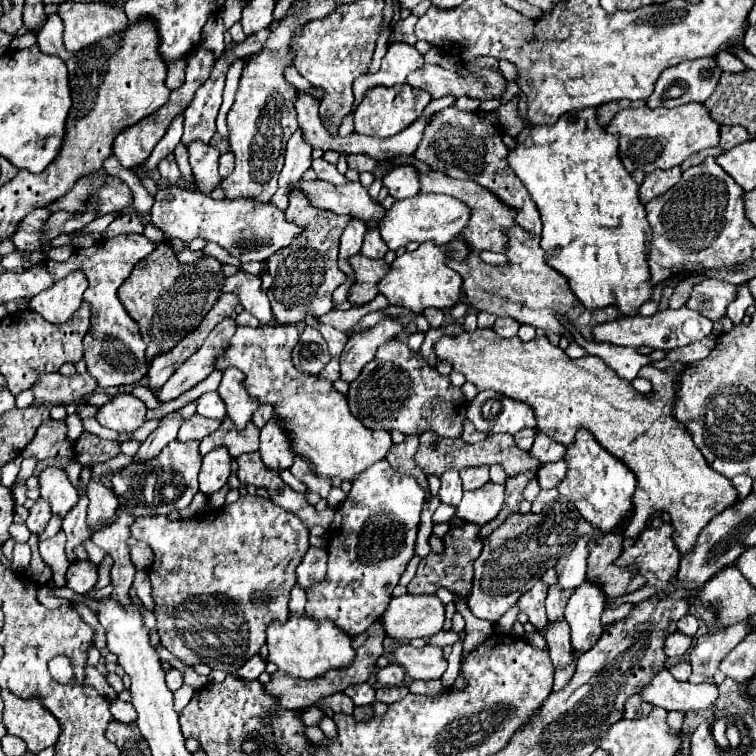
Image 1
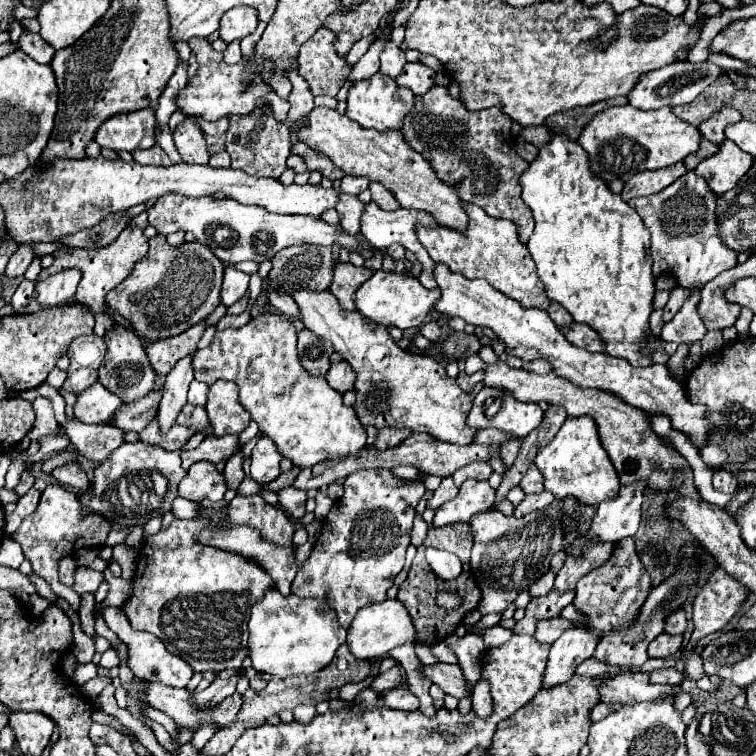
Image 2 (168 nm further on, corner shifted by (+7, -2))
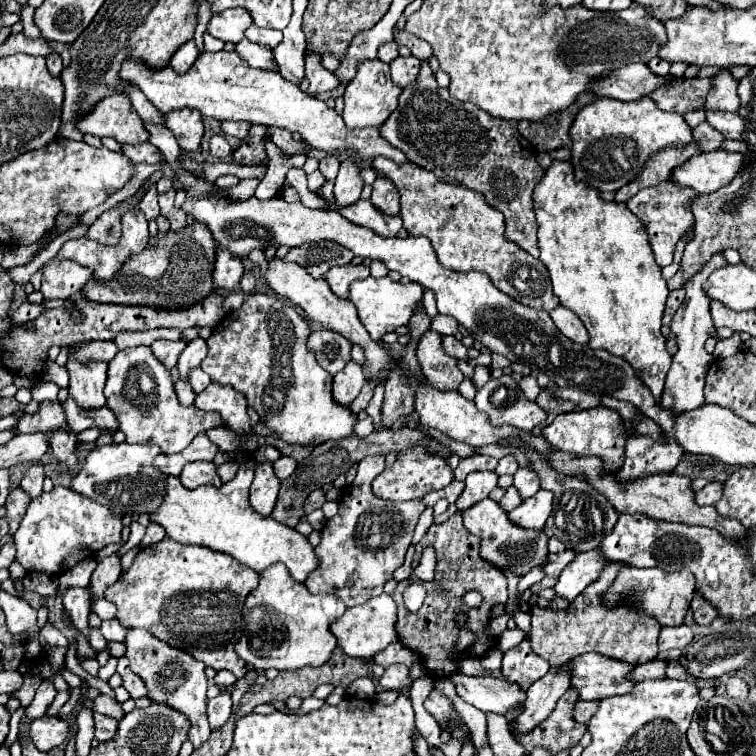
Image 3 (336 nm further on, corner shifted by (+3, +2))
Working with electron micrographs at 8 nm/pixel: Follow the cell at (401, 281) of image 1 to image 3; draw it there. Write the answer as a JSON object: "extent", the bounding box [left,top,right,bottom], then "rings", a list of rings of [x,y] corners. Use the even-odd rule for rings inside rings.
{"extent":[348,277,424,339],"rings":[[[368,277],[368,279],[352,283],[348,299],[356,305],[358,317],[364,323],[370,337],[382,339],[384,333],[396,331],[400,325],[408,325],[408,319],[414,315],[416,305],[422,303],[424,299],[424,287],[414,281],[400,283],[400,281],[392,281],[390,277],[380,277],[380,279]]]}

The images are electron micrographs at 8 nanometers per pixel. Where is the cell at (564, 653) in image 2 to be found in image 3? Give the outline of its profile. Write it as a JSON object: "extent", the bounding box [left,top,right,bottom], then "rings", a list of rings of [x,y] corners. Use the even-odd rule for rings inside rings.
{"extent":[516,667,570,733],"rings":[[[550,667],[550,671],[534,681],[526,691],[526,703],[524,713],[516,717],[516,733],[532,731],[532,727],[540,725],[548,713],[554,711],[556,701],[564,695],[564,691],[570,687],[570,671]]]}

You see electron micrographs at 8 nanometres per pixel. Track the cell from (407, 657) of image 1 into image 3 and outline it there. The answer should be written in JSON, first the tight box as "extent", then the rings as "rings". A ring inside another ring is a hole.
{"extent":[448,671,526,713],"rings":[[[460,671],[454,675],[448,675],[448,679],[454,683],[458,695],[474,705],[476,709],[488,713],[506,713],[508,707],[516,707],[516,703],[524,703],[526,693],[518,687],[512,687],[500,677],[468,677]]]}

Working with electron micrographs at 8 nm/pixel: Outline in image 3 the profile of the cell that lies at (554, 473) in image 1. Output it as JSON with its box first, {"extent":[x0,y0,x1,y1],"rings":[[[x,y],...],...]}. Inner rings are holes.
{"extent":[514,467,540,499],"rings":[[[528,467],[518,469],[518,471],[516,471],[516,475],[514,475],[514,487],[520,491],[522,499],[532,497],[532,495],[540,489],[538,475],[536,475],[532,469],[528,469]]]}

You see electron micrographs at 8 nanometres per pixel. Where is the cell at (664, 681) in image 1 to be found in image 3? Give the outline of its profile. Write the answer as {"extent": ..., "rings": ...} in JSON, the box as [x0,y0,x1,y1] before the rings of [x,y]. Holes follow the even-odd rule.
{"extent":[572,653,634,701],"rings":[[[582,653],[572,663],[572,687],[578,689],[580,699],[594,701],[614,695],[624,695],[634,689],[634,681],[628,679],[634,665],[616,661],[598,653]]]}

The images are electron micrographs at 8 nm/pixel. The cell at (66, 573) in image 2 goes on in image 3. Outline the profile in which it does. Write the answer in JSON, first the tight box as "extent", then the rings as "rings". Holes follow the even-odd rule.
{"extent":[62,587,90,635],"rings":[[[66,587],[62,589],[62,601],[66,611],[72,615],[74,625],[88,635],[88,613],[90,613],[90,591],[80,587]]]}

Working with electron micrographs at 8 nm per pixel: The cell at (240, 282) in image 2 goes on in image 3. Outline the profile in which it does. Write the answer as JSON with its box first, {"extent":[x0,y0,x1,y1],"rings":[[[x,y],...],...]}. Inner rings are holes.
{"extent":[214,247,244,291],"rings":[[[218,247],[218,251],[216,251],[216,273],[214,273],[216,287],[222,287],[226,291],[236,291],[242,275],[244,275],[242,261],[232,259],[232,255],[228,255],[228,251]]]}

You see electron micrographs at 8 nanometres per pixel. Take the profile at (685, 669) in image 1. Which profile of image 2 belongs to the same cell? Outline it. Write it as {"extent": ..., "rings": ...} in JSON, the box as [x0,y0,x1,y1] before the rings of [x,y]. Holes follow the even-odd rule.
{"extent":[650,669,682,685],"rings":[[[658,669],[650,673],[650,683],[660,683],[660,685],[676,685],[682,683],[682,673],[676,669]]]}

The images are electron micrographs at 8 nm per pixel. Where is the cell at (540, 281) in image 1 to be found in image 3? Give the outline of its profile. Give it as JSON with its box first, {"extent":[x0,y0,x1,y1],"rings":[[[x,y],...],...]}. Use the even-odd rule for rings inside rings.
{"extent":[372,157,560,313],"rings":[[[384,157],[376,159],[372,167],[384,171],[386,177],[398,187],[402,197],[400,217],[404,221],[404,229],[414,237],[428,237],[438,255],[438,261],[444,267],[458,273],[482,271],[492,279],[494,287],[498,287],[502,293],[534,309],[550,313],[560,305],[560,299],[556,299],[556,295],[552,293],[550,275],[546,267],[538,259],[528,255],[524,249],[520,249],[514,241],[508,241],[504,237],[504,215],[490,207],[480,193],[470,191],[466,187],[440,183],[436,175],[424,171],[422,167],[408,163],[396,165]]]}

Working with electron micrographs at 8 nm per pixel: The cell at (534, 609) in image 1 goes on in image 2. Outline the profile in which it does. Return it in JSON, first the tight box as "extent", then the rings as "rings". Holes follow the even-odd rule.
{"extent":[530,571,556,597],"rings":[[[548,571],[544,573],[532,587],[530,587],[530,595],[532,597],[540,597],[540,595],[546,595],[552,587],[554,587],[554,579],[556,579],[556,573],[554,571]]]}

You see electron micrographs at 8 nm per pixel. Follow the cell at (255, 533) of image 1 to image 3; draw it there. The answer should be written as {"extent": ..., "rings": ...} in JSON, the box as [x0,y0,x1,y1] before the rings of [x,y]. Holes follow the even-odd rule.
{"extent":[106,537,260,679],"rings":[[[164,537],[160,543],[152,547],[144,547],[132,567],[120,575],[120,579],[108,587],[106,599],[112,601],[118,607],[118,621],[124,627],[142,627],[150,631],[160,641],[170,643],[172,647],[180,647],[182,651],[190,653],[198,661],[202,661],[206,667],[212,669],[228,669],[240,679],[246,673],[244,659],[236,653],[236,643],[242,637],[242,629],[238,629],[244,621],[242,609],[246,603],[248,593],[258,585],[260,575],[252,571],[250,567],[236,561],[232,555],[214,553],[206,547],[188,547],[182,543],[172,541],[170,537]]]}

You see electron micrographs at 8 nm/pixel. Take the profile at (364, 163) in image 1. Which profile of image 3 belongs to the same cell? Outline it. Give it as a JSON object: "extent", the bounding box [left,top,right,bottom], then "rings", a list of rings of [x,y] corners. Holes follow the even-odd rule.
{"extent":[270,127,308,157],"rings":[[[270,127],[272,131],[272,141],[288,155],[306,155],[308,157],[308,145],[304,141],[294,141],[292,135],[284,129],[276,129],[276,127]]]}

